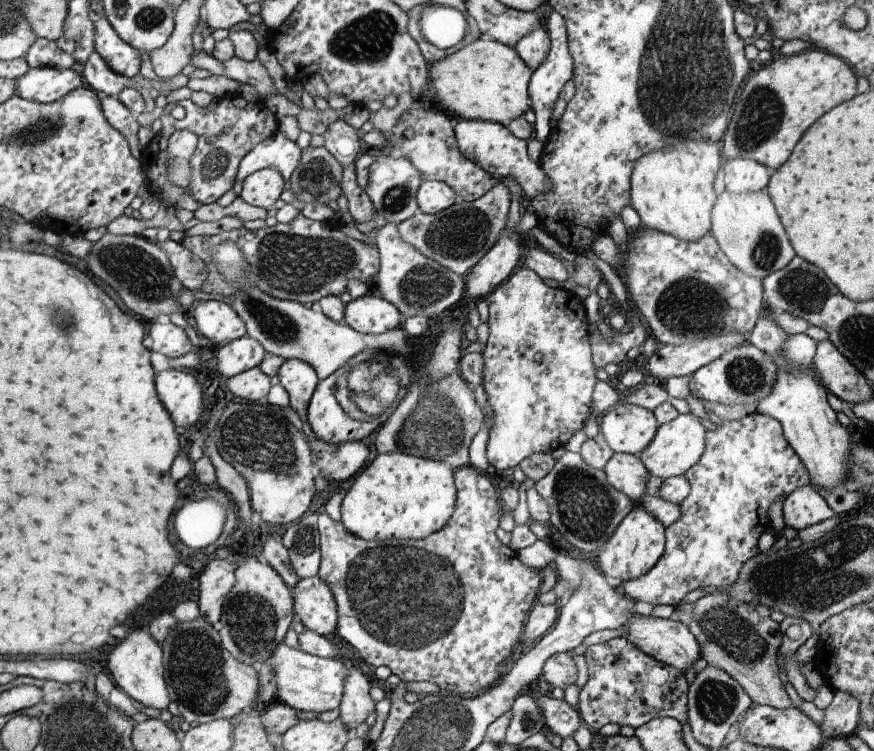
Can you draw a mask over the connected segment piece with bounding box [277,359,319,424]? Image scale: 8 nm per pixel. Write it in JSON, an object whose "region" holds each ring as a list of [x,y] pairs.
{"region":[[[298,359],[285,360],[277,370],[280,384],[289,394],[289,406],[302,420],[302,424],[308,424],[307,405],[319,383],[315,367]]]}

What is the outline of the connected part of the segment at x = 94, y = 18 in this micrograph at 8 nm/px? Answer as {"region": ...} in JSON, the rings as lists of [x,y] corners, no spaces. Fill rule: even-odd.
{"region":[[[101,2],[90,4],[89,19],[95,28],[95,51],[104,62],[119,75],[136,76],[141,67],[142,52],[123,41],[122,36],[108,22]]]}

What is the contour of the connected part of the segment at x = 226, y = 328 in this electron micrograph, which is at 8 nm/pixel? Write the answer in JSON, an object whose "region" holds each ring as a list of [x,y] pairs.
{"region":[[[199,300],[187,313],[190,321],[200,334],[223,344],[247,334],[247,327],[230,305],[218,300]]]}

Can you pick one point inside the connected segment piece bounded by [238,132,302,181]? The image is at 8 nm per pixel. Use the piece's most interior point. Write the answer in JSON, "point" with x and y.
{"point":[280,151]}

